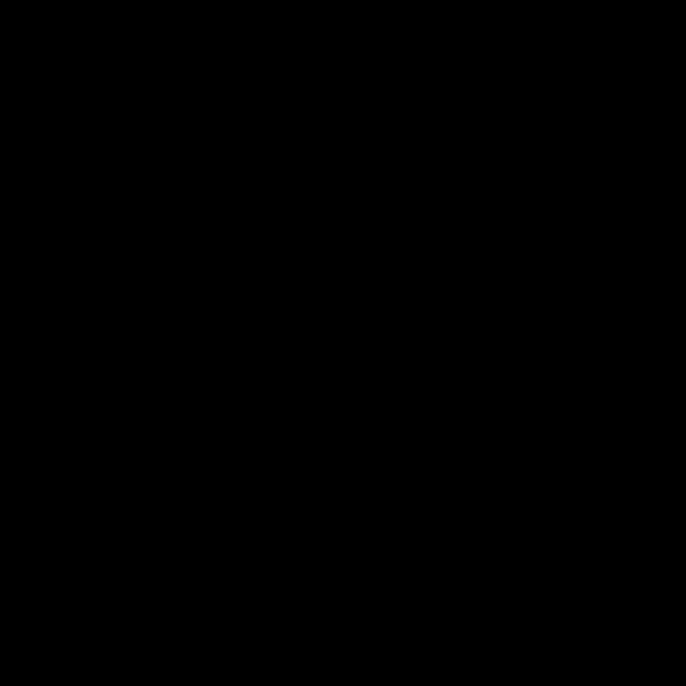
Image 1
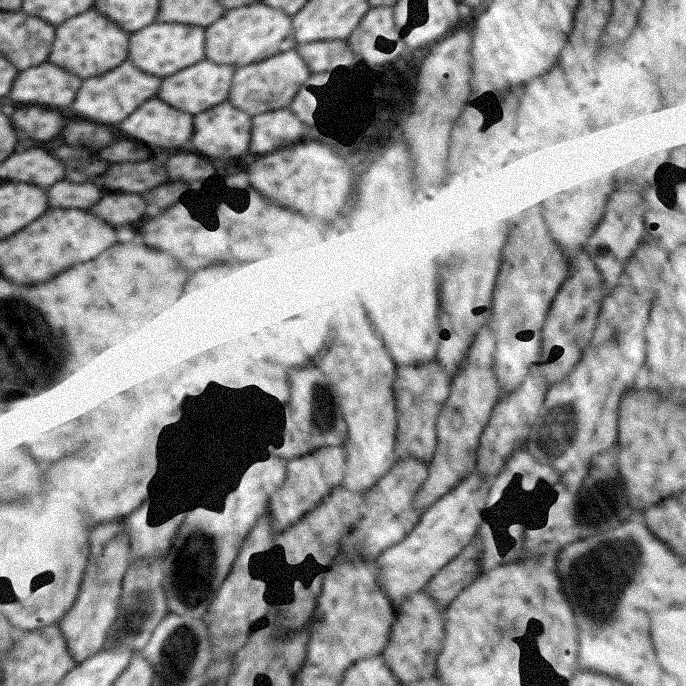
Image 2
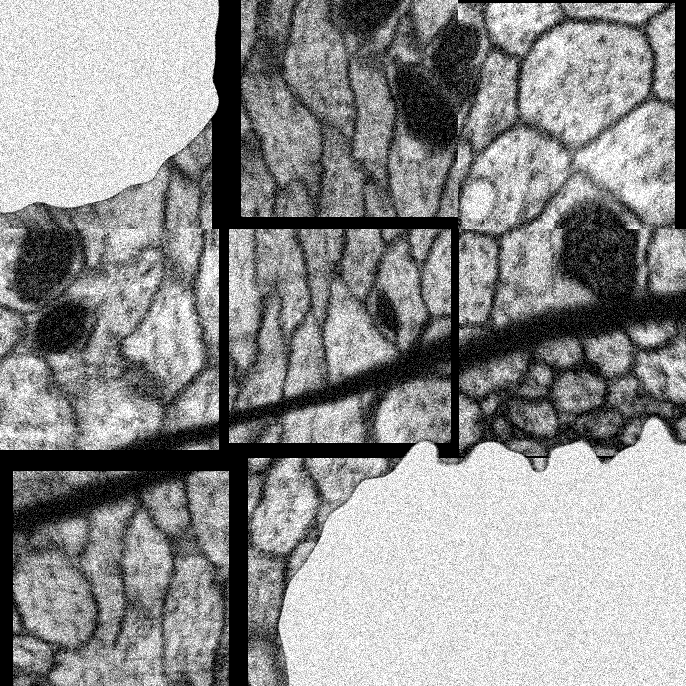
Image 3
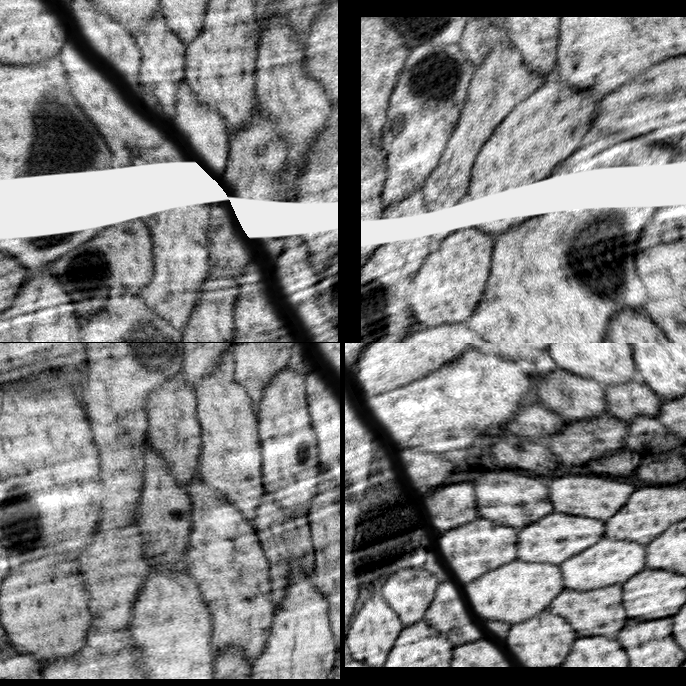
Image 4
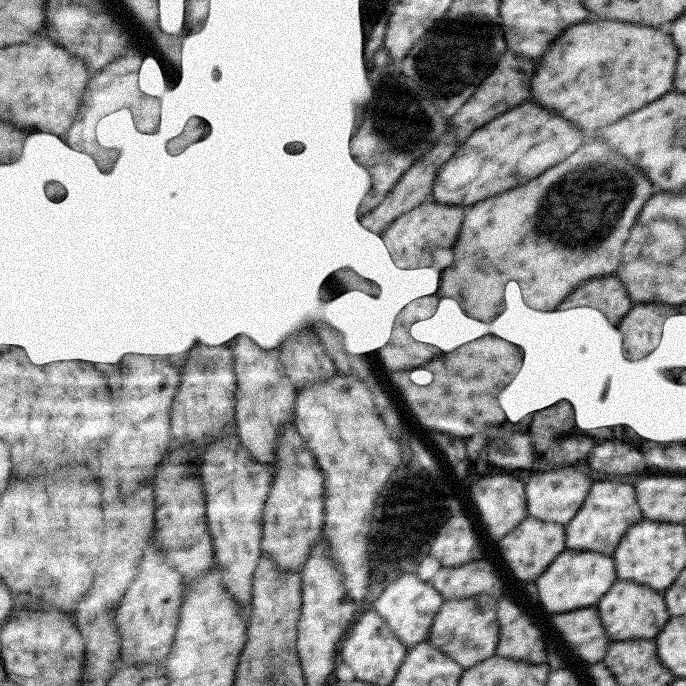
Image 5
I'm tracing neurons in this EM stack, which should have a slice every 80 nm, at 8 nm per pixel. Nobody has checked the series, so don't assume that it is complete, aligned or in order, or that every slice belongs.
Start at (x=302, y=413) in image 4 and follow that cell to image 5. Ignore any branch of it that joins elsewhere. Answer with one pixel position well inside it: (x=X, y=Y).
(x=296, y=512)

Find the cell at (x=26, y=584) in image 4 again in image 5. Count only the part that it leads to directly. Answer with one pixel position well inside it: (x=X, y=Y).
(x=40, y=651)

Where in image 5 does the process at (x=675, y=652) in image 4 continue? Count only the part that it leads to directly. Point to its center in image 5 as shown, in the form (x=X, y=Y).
(x=643, y=679)

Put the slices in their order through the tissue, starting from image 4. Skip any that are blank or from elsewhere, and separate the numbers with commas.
4, 2, 3, 5

